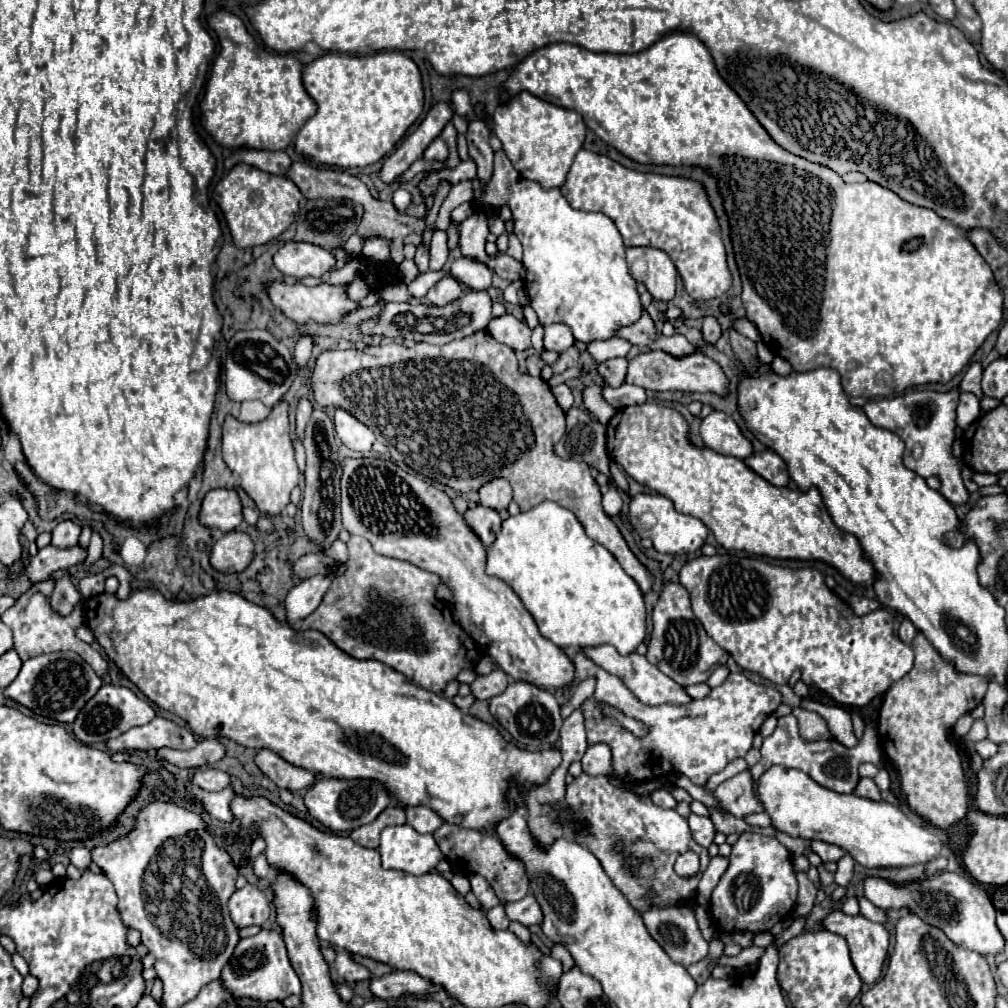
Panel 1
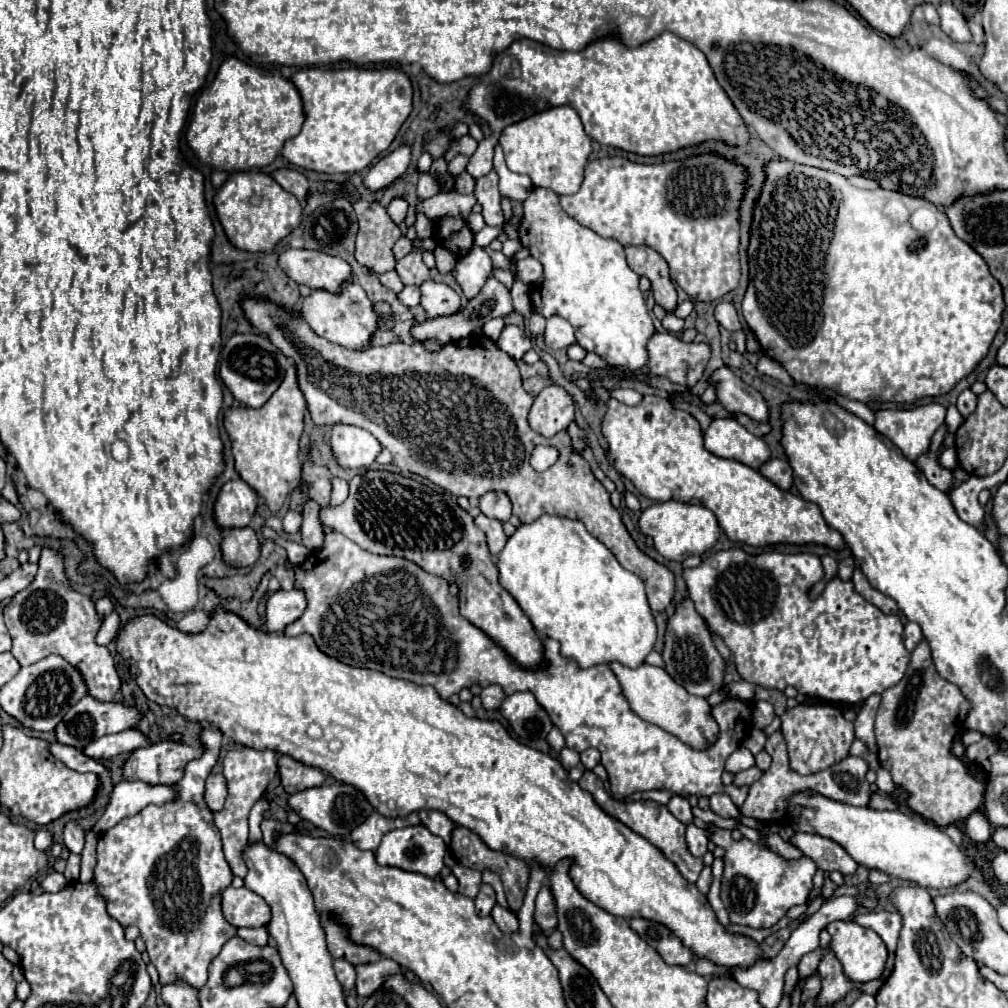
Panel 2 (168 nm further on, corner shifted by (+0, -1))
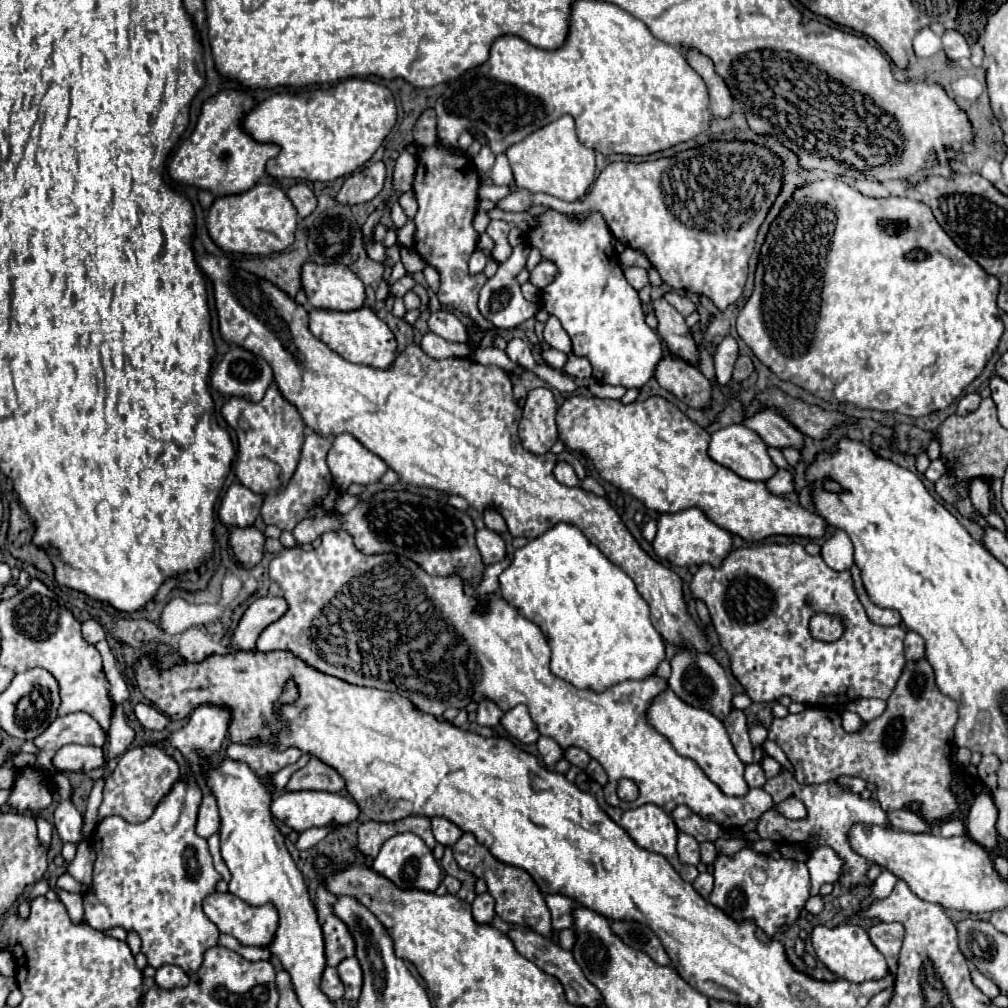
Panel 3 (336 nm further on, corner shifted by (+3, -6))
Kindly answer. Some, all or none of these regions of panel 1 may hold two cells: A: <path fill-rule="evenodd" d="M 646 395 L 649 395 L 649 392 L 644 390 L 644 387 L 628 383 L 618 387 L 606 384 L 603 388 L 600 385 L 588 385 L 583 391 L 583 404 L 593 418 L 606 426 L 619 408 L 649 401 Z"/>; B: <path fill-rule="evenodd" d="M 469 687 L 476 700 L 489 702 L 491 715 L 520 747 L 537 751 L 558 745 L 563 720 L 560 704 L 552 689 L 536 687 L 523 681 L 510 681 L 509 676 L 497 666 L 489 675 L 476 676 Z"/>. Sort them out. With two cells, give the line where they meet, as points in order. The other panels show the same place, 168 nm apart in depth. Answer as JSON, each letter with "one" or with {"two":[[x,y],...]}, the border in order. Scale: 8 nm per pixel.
{"A":{"two":[[603,388],[603,398],[616,410]]},"B":{"two":[[510,681],[499,694],[493,696],[489,701]]}}

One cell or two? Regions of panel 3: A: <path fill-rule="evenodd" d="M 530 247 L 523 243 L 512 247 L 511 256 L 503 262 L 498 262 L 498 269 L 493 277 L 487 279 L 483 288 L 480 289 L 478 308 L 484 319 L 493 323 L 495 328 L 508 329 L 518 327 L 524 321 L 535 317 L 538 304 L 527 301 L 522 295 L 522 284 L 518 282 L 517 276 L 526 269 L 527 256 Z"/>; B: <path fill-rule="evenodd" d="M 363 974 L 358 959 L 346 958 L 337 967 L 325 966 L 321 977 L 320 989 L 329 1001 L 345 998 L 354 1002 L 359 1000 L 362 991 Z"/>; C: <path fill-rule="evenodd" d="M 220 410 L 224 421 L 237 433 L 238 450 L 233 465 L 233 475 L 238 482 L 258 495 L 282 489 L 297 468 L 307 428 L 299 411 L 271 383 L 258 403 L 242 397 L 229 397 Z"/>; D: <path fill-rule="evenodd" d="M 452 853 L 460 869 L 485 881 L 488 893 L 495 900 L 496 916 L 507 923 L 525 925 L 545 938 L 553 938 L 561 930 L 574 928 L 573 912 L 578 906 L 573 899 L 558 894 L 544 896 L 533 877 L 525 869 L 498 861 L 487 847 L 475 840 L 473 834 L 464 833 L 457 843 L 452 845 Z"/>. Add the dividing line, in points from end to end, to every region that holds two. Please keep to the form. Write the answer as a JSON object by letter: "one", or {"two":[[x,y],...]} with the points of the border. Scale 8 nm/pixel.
{"A":"one","B":{"two":[[336,968],[337,976],[343,987],[344,997]]},"C":"one","D":{"two":[[545,896],[544,900],[551,917],[551,927],[555,933]]}}

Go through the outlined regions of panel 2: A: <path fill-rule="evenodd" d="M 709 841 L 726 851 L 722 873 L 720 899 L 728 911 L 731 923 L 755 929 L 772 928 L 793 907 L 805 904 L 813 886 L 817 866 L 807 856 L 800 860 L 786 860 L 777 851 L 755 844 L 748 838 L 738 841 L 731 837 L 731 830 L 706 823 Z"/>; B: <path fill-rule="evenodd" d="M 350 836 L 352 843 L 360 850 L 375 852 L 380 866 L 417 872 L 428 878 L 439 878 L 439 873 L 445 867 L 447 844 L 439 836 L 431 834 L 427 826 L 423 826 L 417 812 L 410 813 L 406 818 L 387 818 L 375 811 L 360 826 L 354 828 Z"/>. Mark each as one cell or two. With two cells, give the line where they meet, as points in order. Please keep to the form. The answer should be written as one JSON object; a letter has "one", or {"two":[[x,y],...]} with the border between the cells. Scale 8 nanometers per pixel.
{"A":"one","B":{"two":[[420,824],[390,829],[381,838],[375,851]]}}

